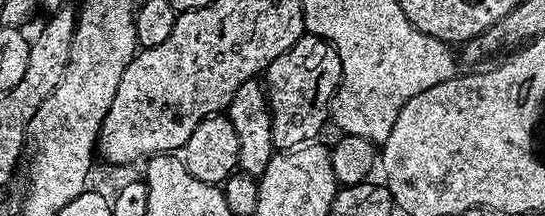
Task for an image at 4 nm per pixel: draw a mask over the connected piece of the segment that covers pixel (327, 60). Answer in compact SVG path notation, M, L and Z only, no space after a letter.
M303 34L276 62L267 66L264 87L272 114L275 149L301 148L321 137L318 135L330 120L330 104L341 80L340 54L328 41L309 34Z

